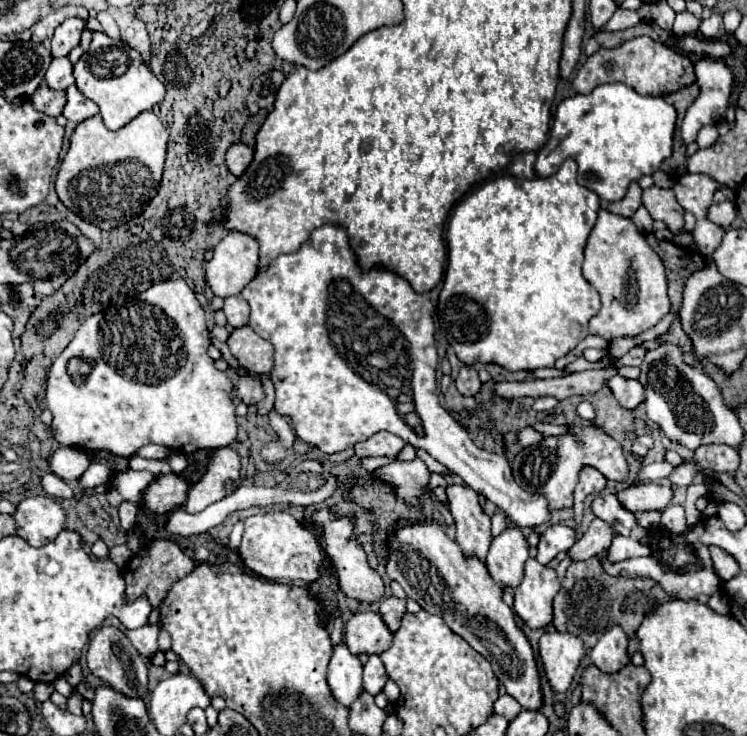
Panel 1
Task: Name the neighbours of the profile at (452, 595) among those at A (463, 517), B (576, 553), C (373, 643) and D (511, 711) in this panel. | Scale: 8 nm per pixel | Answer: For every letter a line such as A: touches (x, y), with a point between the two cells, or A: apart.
A: touches (465, 554)
B: apart
C: apart
D: touches (515, 699)

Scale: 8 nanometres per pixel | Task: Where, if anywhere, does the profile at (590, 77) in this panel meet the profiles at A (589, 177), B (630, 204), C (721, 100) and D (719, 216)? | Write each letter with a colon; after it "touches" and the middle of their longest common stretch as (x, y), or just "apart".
A: touches (623, 84)
B: apart
C: touches (693, 71)
D: apart

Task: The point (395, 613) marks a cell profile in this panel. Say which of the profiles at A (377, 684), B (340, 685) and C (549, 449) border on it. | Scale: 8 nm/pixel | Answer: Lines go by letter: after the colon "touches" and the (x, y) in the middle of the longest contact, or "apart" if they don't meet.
A: apart
B: apart
C: apart

